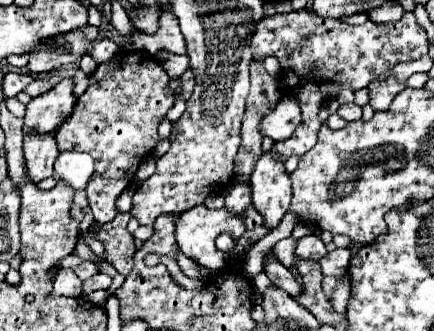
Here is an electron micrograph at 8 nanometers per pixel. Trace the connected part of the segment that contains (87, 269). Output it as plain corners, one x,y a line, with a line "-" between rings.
84,260
84,262
80,262
80,264
74,268
74,272
76,272
76,276
78,276
80,280
86,280
86,278
92,278
92,276
98,272
98,268
96,268
96,264
94,264
92,260

